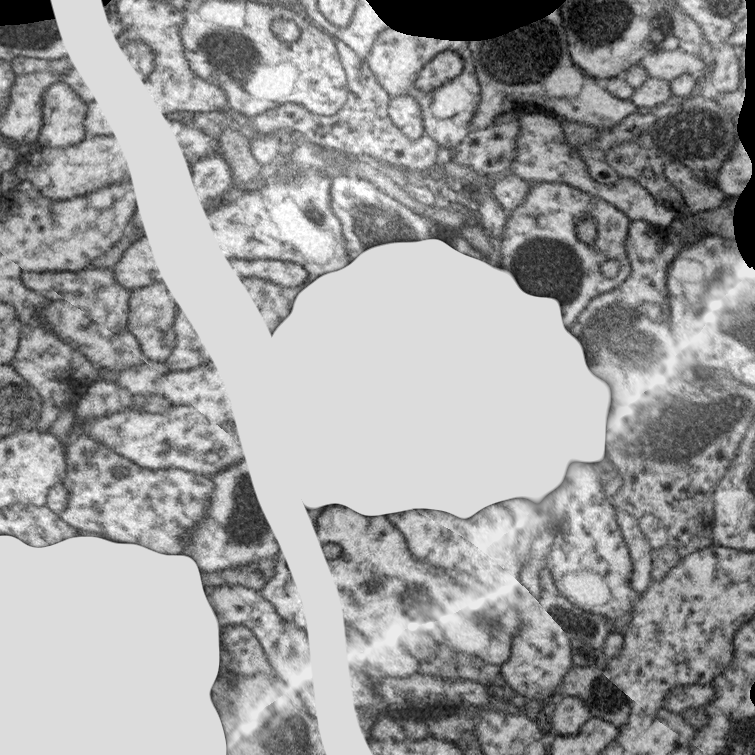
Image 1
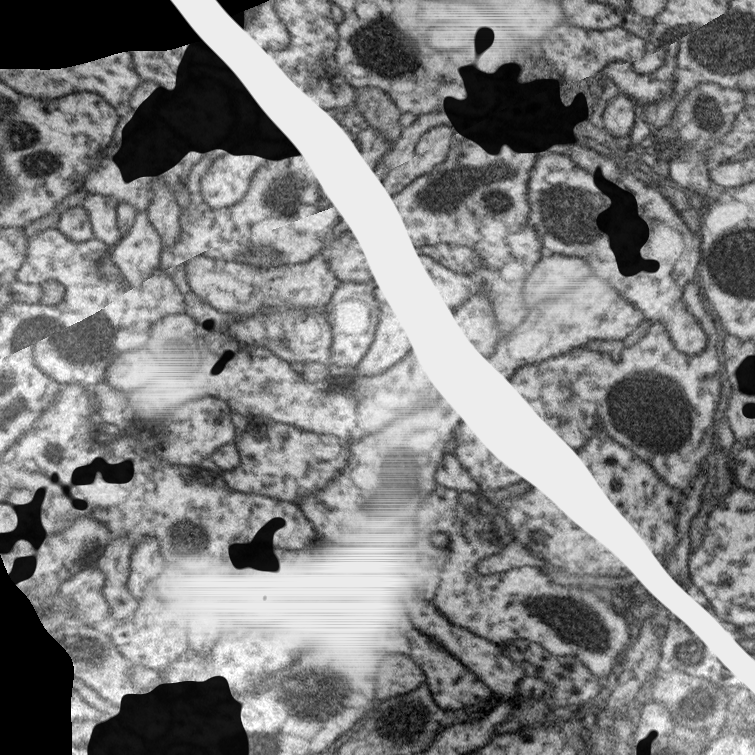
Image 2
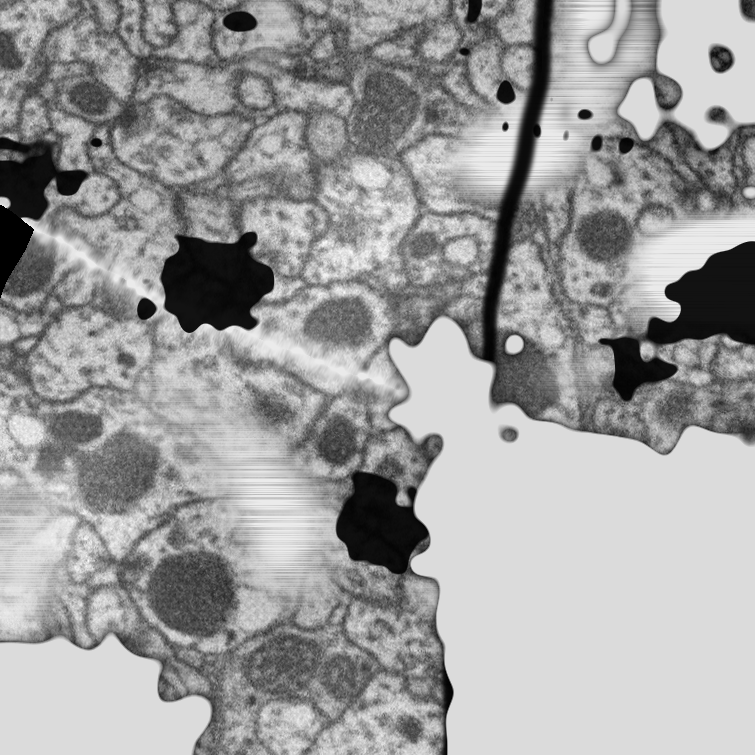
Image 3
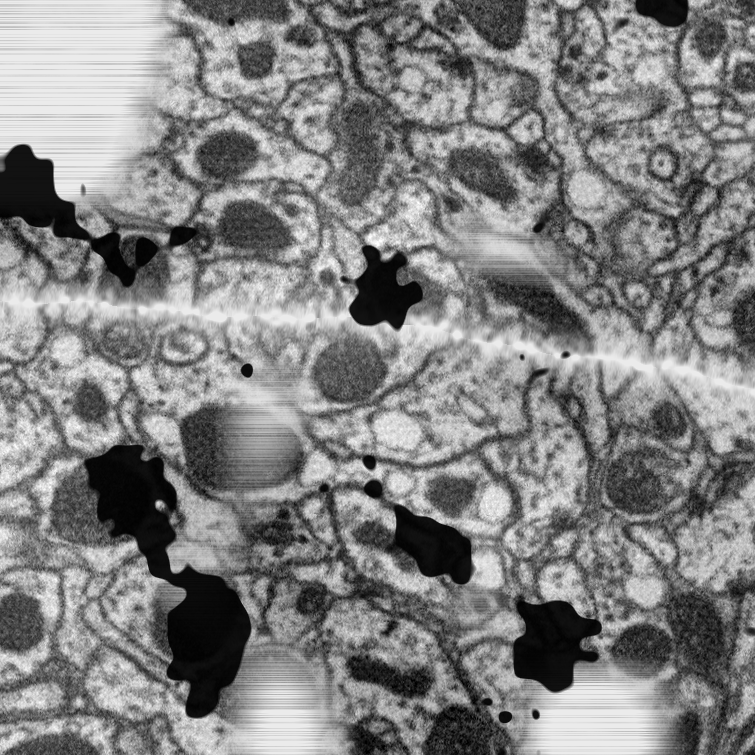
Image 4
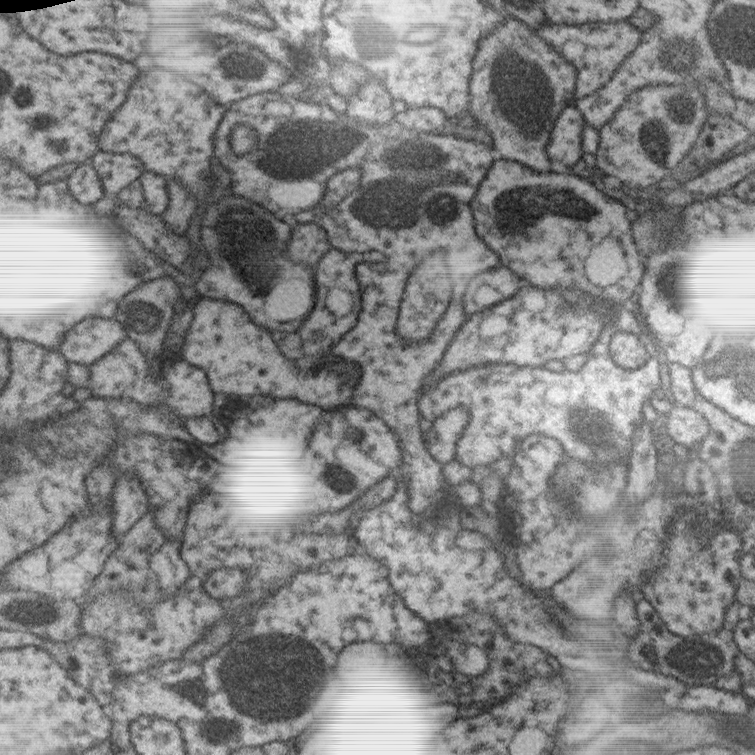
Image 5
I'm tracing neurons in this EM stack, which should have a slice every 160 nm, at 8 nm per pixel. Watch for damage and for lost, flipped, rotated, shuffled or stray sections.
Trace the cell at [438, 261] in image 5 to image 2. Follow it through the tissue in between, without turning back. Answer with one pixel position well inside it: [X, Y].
[256, 383]

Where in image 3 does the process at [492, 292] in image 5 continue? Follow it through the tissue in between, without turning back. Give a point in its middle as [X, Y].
[426, 266]

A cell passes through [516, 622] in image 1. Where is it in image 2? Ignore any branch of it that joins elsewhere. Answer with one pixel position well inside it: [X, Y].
[522, 604]

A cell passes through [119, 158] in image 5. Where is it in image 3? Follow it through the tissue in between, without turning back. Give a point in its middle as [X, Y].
[76, 160]

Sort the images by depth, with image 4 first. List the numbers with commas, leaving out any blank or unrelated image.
4, 3, 1, 2, 5

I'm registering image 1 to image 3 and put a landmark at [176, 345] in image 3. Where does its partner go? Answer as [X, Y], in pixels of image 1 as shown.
[75, 459]

